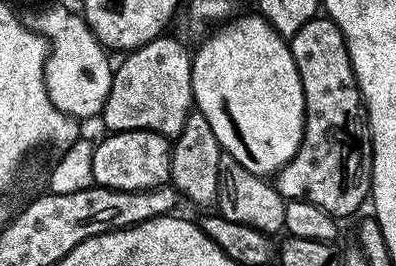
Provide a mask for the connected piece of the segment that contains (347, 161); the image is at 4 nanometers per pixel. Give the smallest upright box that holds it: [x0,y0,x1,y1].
[275,16,373,220]

